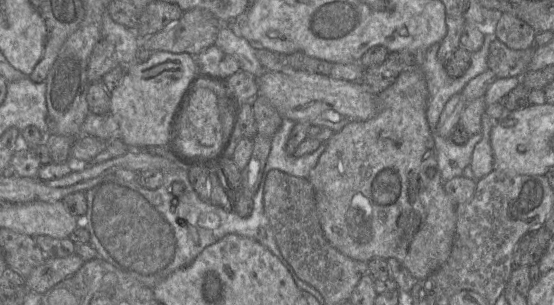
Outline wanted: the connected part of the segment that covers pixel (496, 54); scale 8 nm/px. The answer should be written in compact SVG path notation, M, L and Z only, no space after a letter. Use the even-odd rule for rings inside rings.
M494 39L489 48L488 69L497 78L522 77L532 60L534 47L526 50L513 50L498 39Z

